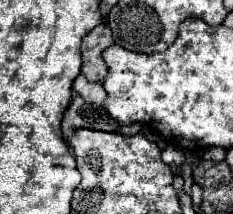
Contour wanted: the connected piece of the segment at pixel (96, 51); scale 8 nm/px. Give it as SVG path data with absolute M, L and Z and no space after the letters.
M108 24L96 26L90 34L82 38L82 74L90 82L102 82L108 74L108 68L102 60L102 52L112 46L112 34Z

